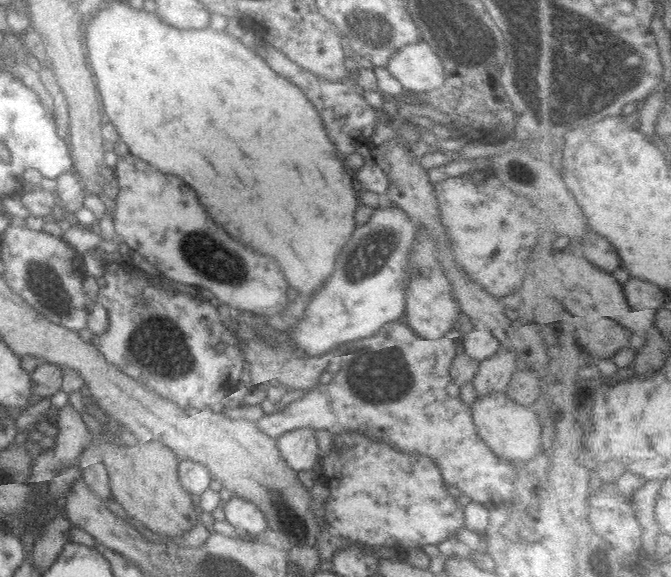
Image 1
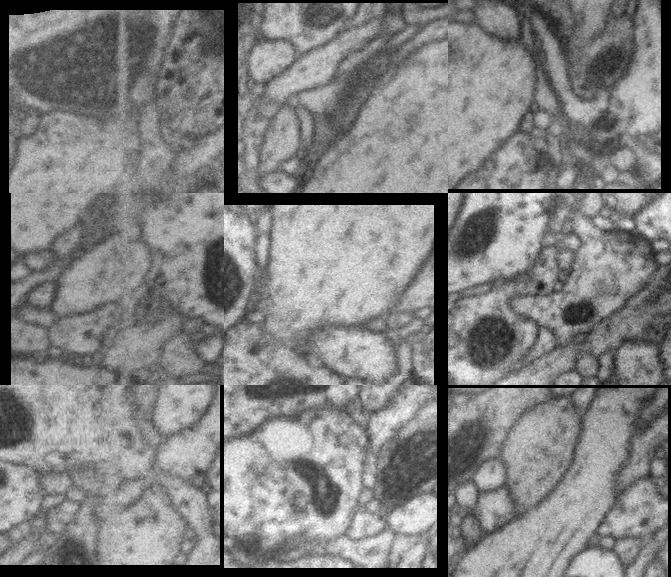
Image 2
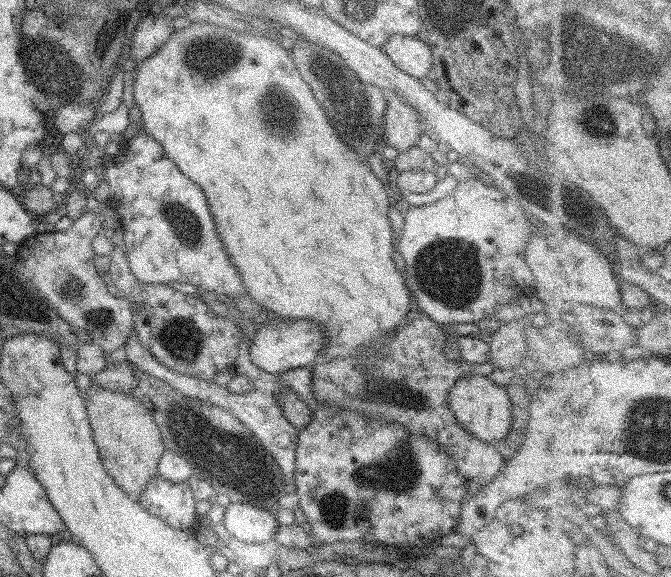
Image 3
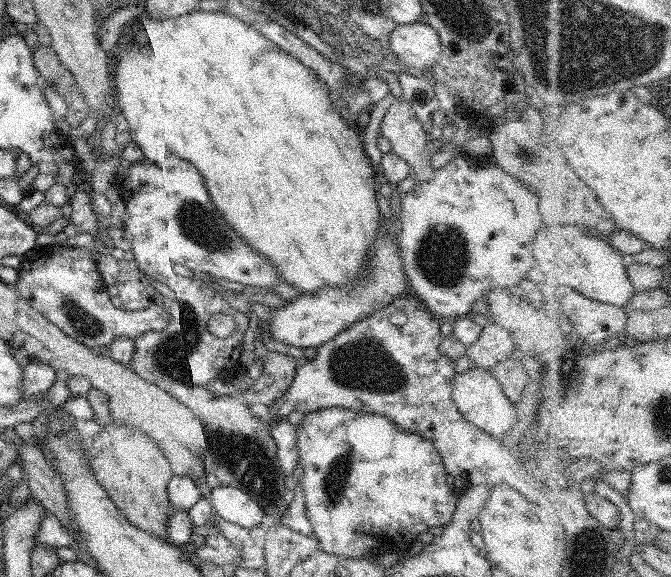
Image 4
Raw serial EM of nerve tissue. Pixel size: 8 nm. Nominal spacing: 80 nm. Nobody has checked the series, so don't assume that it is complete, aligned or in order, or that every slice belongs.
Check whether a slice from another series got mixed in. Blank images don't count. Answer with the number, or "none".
none

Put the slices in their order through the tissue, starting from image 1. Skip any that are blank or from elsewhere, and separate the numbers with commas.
1, 4, 2, 3

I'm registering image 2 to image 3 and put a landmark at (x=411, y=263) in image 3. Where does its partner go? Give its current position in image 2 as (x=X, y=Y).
(x=245, y=275)

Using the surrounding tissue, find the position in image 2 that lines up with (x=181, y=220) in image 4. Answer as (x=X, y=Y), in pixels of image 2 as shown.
(x=486, y=236)

